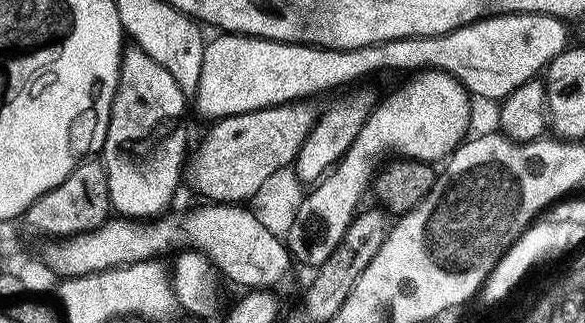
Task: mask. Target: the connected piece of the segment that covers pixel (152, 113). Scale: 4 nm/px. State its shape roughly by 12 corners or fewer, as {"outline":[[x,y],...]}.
{"outline":[[134,43],[103,140],[120,218],[168,212],[185,96]]}

